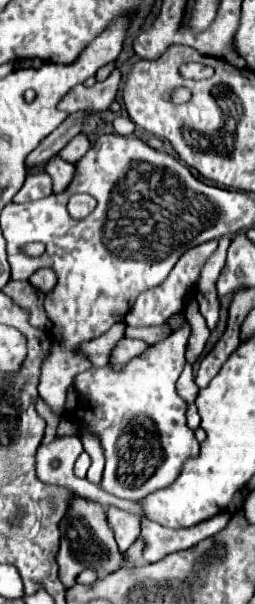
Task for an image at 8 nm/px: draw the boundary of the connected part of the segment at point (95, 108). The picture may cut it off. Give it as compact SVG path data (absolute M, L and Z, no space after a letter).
M115 69L103 83L95 83L93 87L85 87L85 85L75 85L59 103L61 111L65 113L77 113L77 111L85 111L85 113L99 113L99 111L107 111L109 105L115 101L115 93L121 81L121 71Z

